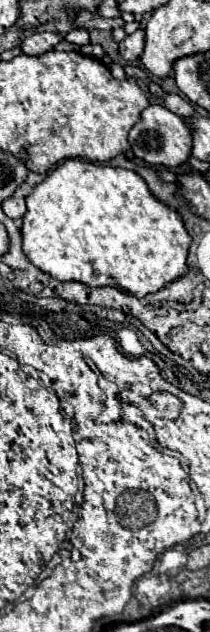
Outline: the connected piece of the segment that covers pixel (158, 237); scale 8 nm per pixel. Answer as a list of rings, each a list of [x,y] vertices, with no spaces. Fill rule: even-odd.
[[[67,159],[53,169],[33,193],[27,195],[27,211],[21,223],[23,251],[27,259],[57,281],[77,281],[87,287],[115,287],[133,297],[145,297],[159,291],[165,283],[187,273],[187,249],[191,237],[181,217],[157,201],[147,183],[133,171],[103,167],[83,159]]]

